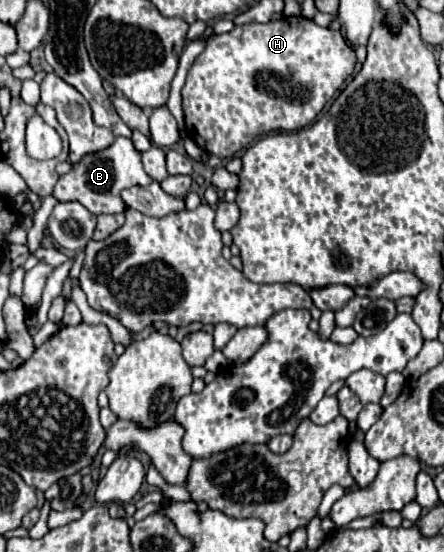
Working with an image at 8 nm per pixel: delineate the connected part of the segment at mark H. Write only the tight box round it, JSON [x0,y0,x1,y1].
[182,16,354,160]

